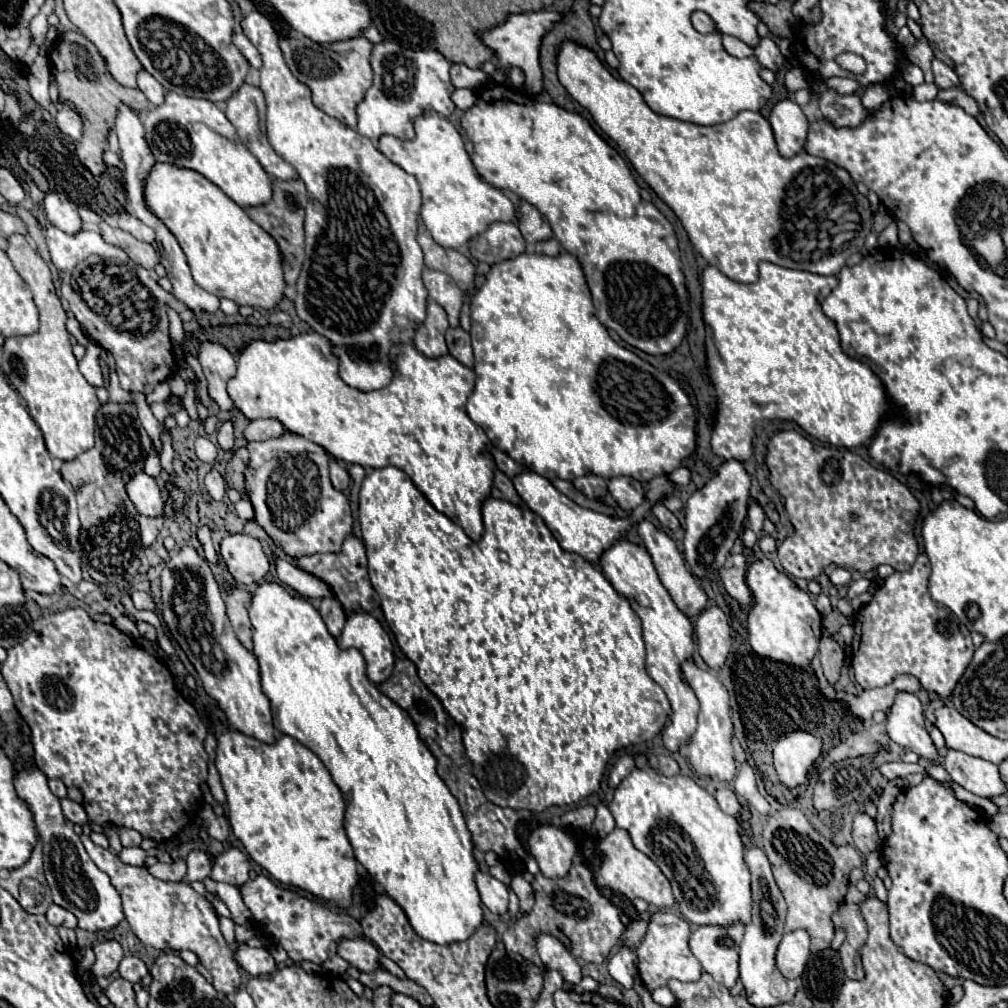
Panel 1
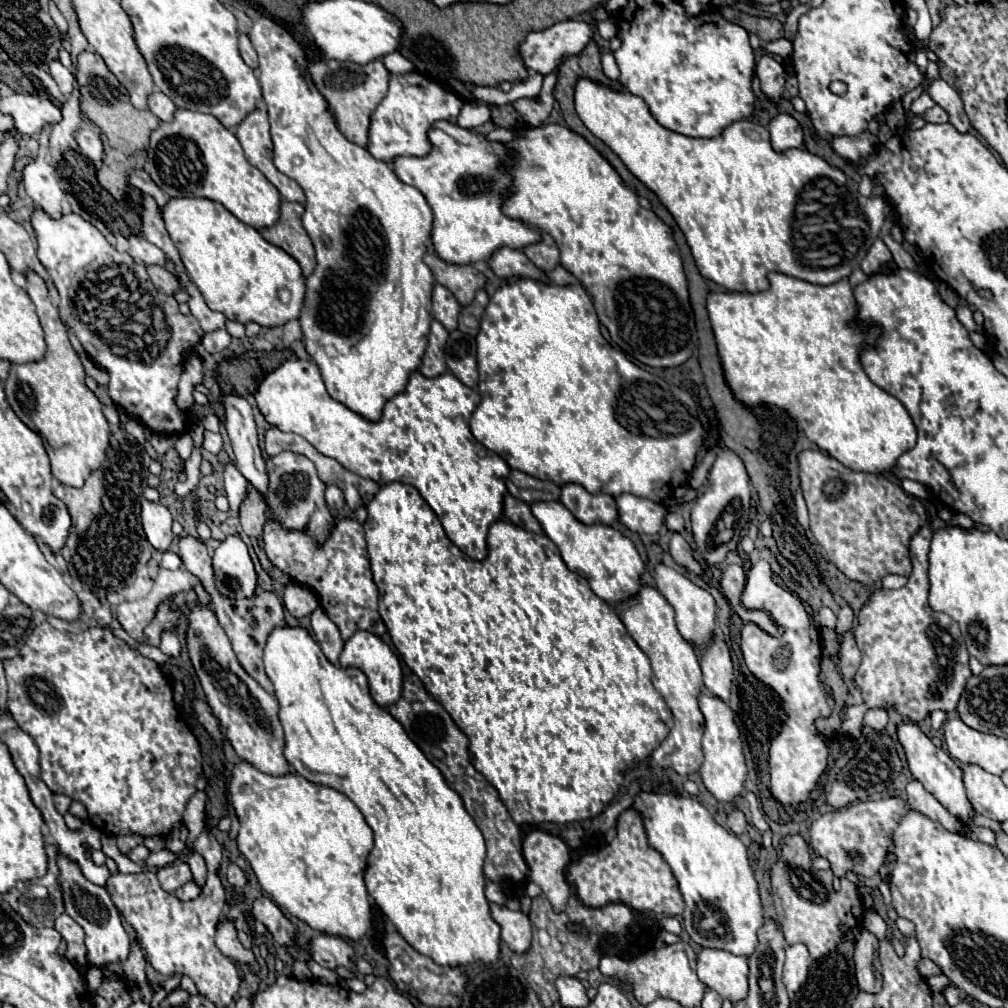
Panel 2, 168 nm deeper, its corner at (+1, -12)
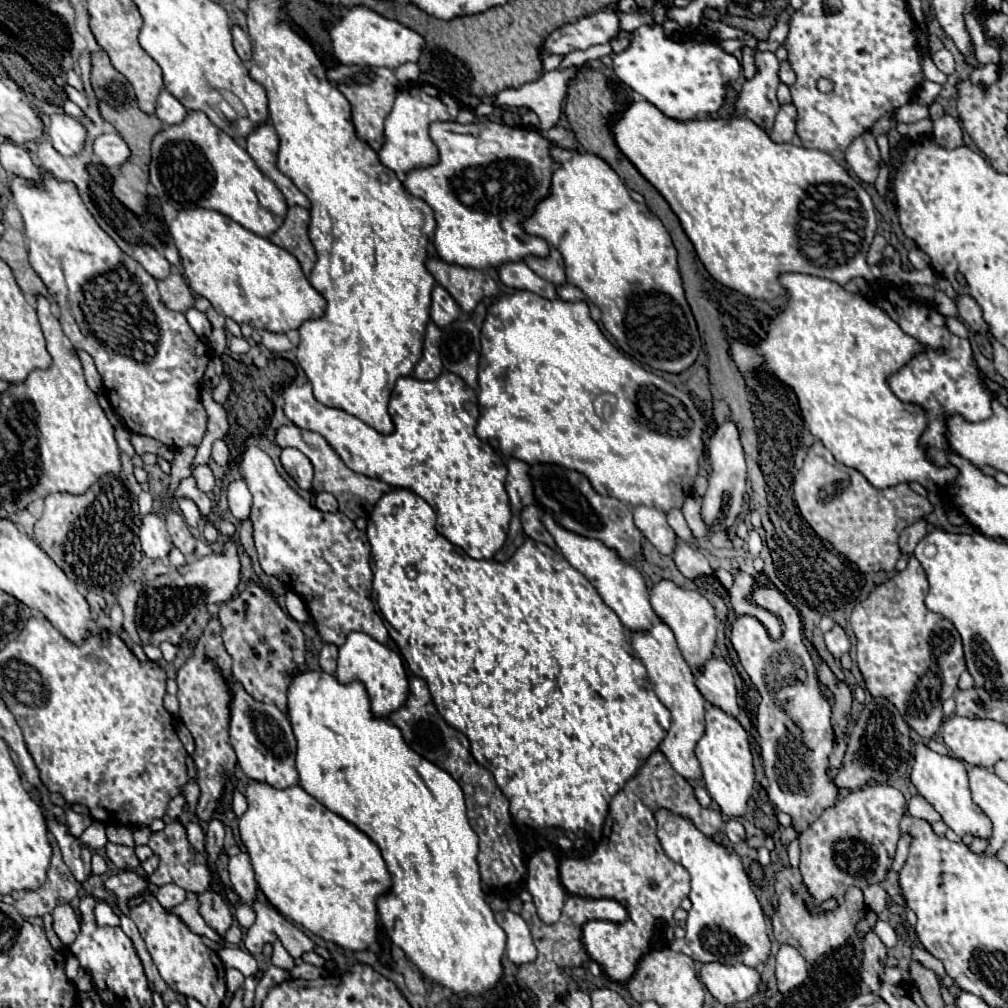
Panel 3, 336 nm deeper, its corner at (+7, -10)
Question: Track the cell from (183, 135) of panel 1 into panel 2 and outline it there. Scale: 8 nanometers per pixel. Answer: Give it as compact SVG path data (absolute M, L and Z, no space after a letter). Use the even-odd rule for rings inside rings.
M177 110L171 122L161 122L157 130L151 132L151 142L147 148L145 170L153 178L153 182L163 188L171 198L177 196L201 196L215 202L221 202L231 214L235 214L241 222L253 228L267 228L277 222L279 218L279 204L281 196L277 188L255 168L251 166L245 156L239 140L233 132L229 132L215 116L191 112L191 110Z

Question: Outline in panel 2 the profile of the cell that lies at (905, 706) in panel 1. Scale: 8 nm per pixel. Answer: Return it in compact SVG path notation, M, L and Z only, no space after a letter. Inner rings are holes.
M911 720L897 724L897 740L899 740L899 744L901 744L901 748L907 756L907 764L909 764L909 770L911 770L913 778L917 778L953 816L957 816L959 820L967 820L971 816L973 808L971 808L971 804L965 796L965 788L963 788L963 780L961 780L963 772L953 762L953 758L947 752L943 752L943 748L937 748L921 732L921 728Z

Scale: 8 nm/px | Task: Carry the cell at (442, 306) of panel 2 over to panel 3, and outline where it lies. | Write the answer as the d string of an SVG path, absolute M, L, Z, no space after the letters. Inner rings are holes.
M435 286L433 288L433 304L431 304L431 320L443 328L451 322L455 322L459 316L459 306L457 302L451 298L451 294L443 288L443 286Z

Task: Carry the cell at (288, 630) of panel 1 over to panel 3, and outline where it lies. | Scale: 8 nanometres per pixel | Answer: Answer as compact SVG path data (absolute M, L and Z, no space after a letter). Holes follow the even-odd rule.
M305 670L305 672L295 672L293 674L293 682L289 686L289 720L297 738L297 772L299 772L299 784L301 788L311 794L317 802L321 802L325 808L329 808L331 812L339 814L341 818L345 818L347 822L351 822L353 826L357 826L361 832L365 832L381 850L383 860L387 864L387 870L391 872L391 880L393 886L389 890L389 894L381 896L377 902L379 908L379 916L383 922L385 932L389 934L389 938L393 940L393 944L397 944L407 958L419 968L419 972L429 978L433 984L449 988L453 994L465 998L465 996L483 996L485 992L489 992L491 988L497 986L501 974L503 974L503 964L501 958L505 954L505 932L503 928L495 922L493 910L489 908L489 904L485 902L485 894L481 890L481 878L479 878L479 864L477 864L477 852L479 852L479 840L477 834L473 832L473 828L469 826L467 820L467 812L465 812L465 800L463 800L463 790L459 788L459 784L439 766L435 766L433 762L421 758L417 752L413 752L403 736L401 730L397 730L397 726L389 726L387 720L383 718L375 718L371 714L371 706L369 706L369 698L365 692L365 686L361 682L351 682L351 684L339 684L335 676L325 674L323 670L313 672L313 670Z

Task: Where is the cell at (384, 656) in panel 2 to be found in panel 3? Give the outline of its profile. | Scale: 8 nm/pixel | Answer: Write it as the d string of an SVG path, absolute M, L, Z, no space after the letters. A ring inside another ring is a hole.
M353 632L345 640L345 644L339 648L339 660L337 660L337 680L341 684L349 684L353 680L359 680L369 696L371 712L375 718L387 718L393 710L401 708L405 704L407 692L409 692L409 682L405 674L403 660L399 658L397 652L389 650L387 646L379 644L371 636L363 632Z

